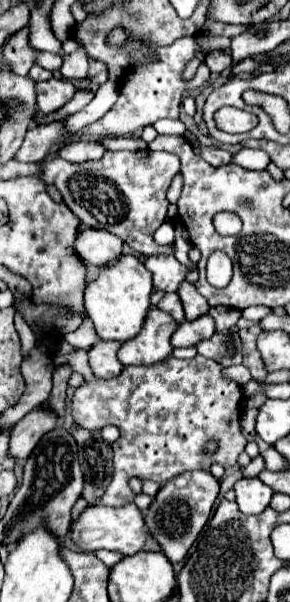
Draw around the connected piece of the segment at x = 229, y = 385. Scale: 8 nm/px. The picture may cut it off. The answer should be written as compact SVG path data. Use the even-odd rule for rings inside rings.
M86 350L54 358L56 366L70 364L74 372L86 378L86 384L74 392L72 416L76 424L86 428L102 428L114 424L120 430L120 438L114 448L114 478L106 488L98 506L120 507L133 501L128 478L142 474L142 480L154 480L158 484L182 472L210 470L210 464L220 462L224 468L234 466L238 454L244 450L246 440L240 432L240 386L222 376L220 364L196 356L192 360L176 360L174 356L152 366L124 366L122 374L112 380L102 380L90 374ZM214 440L218 444L216 454L208 454L204 448Z

